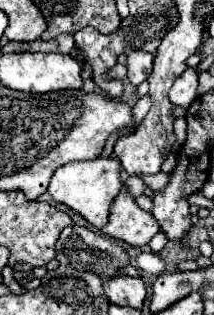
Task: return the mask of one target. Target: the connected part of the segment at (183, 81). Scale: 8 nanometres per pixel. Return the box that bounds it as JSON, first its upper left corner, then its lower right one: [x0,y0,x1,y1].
[169,68,197,108]

